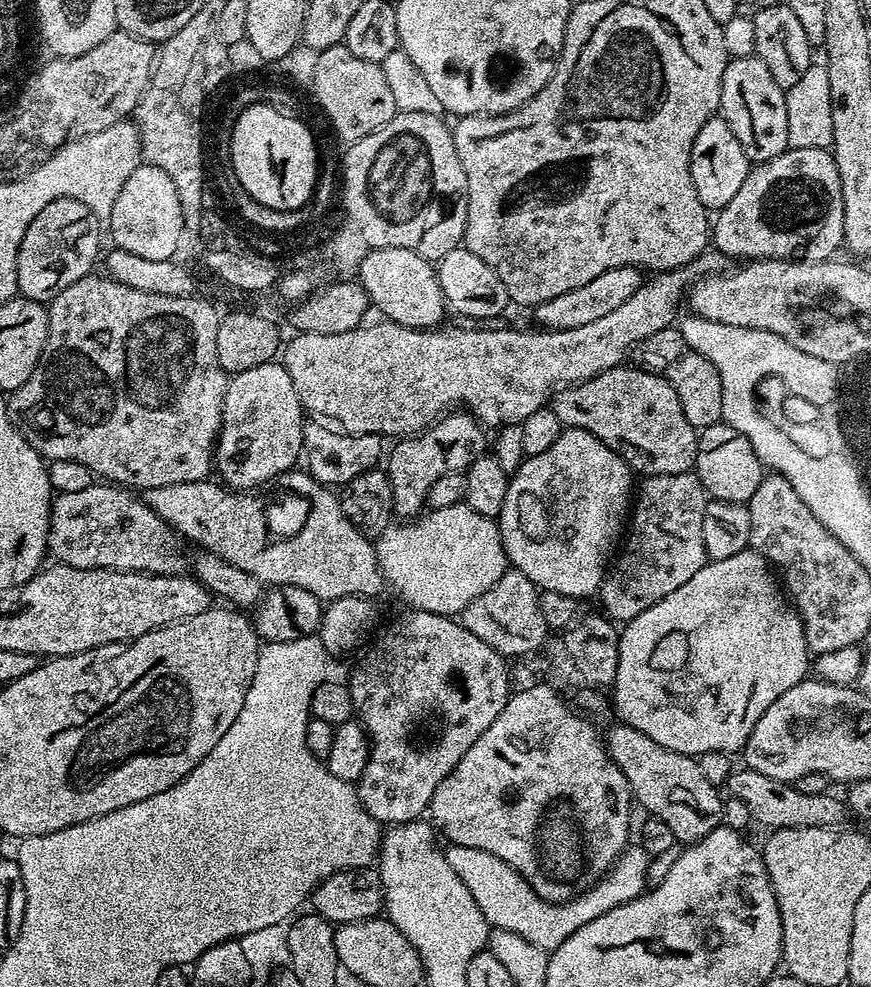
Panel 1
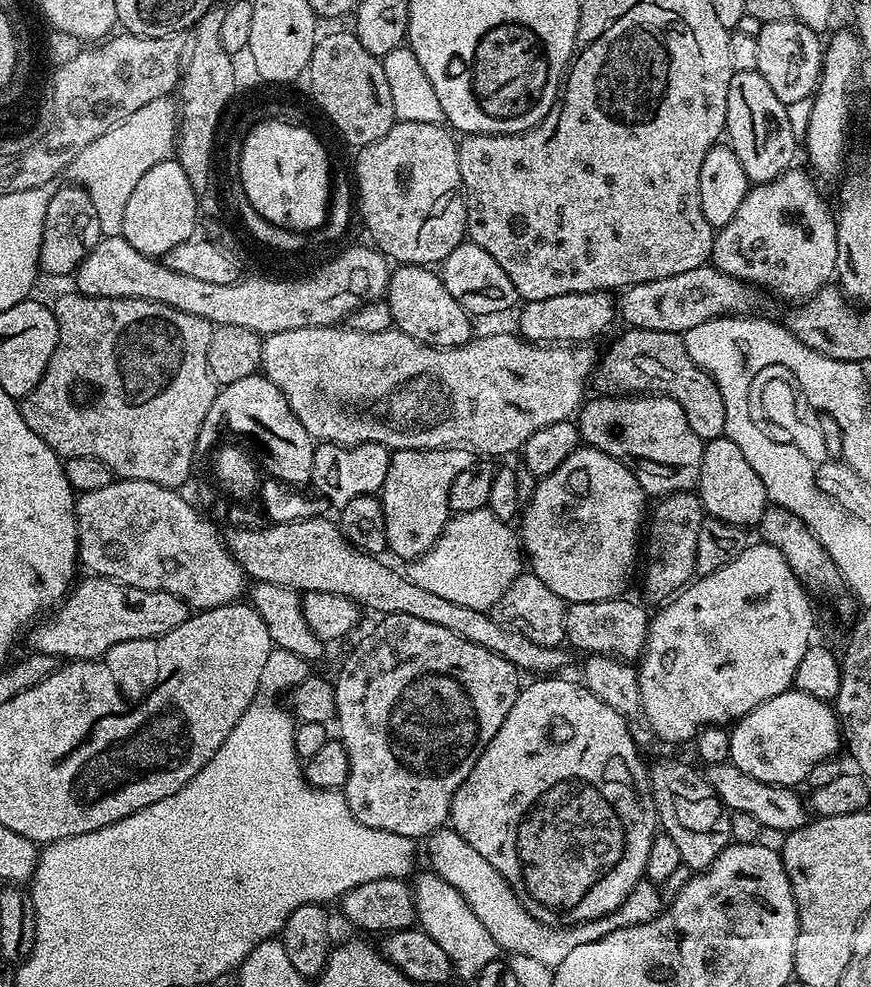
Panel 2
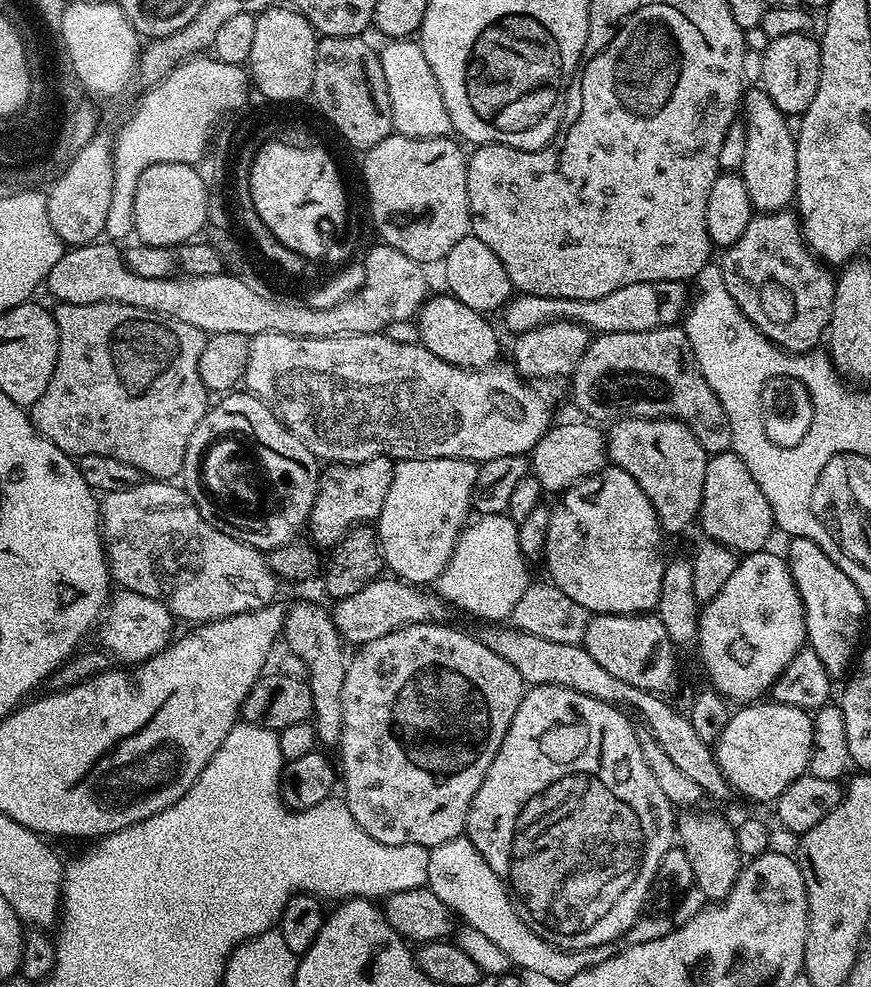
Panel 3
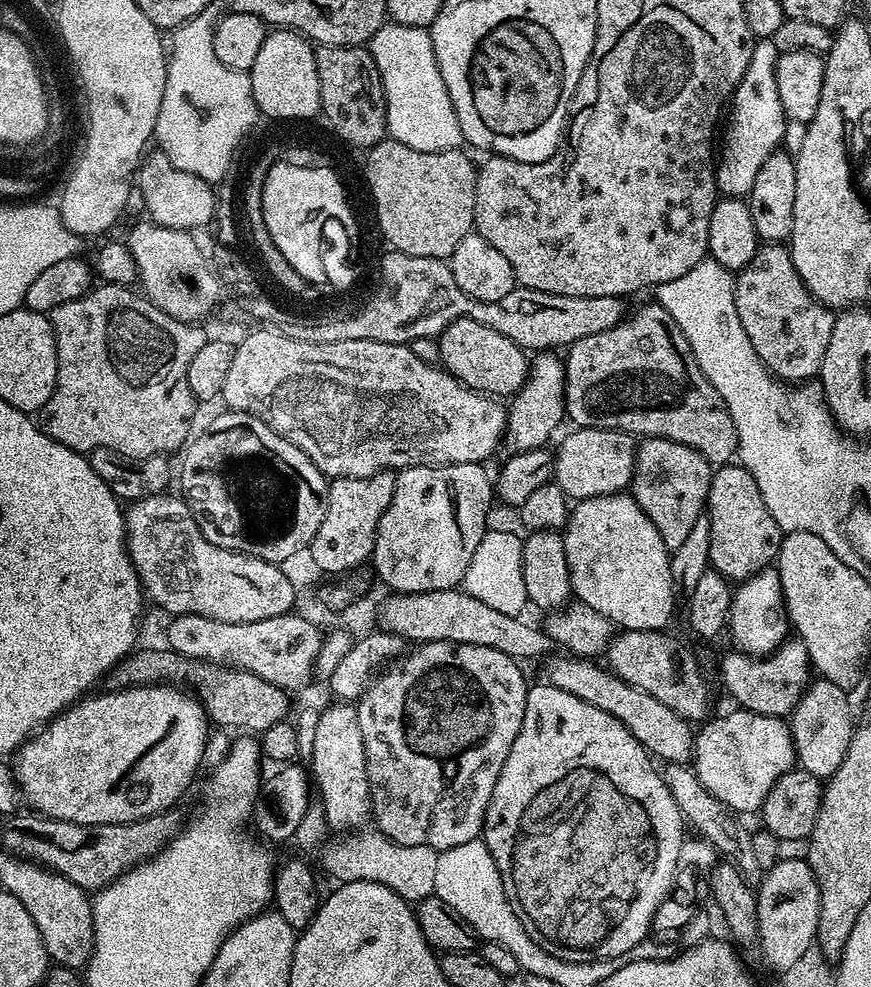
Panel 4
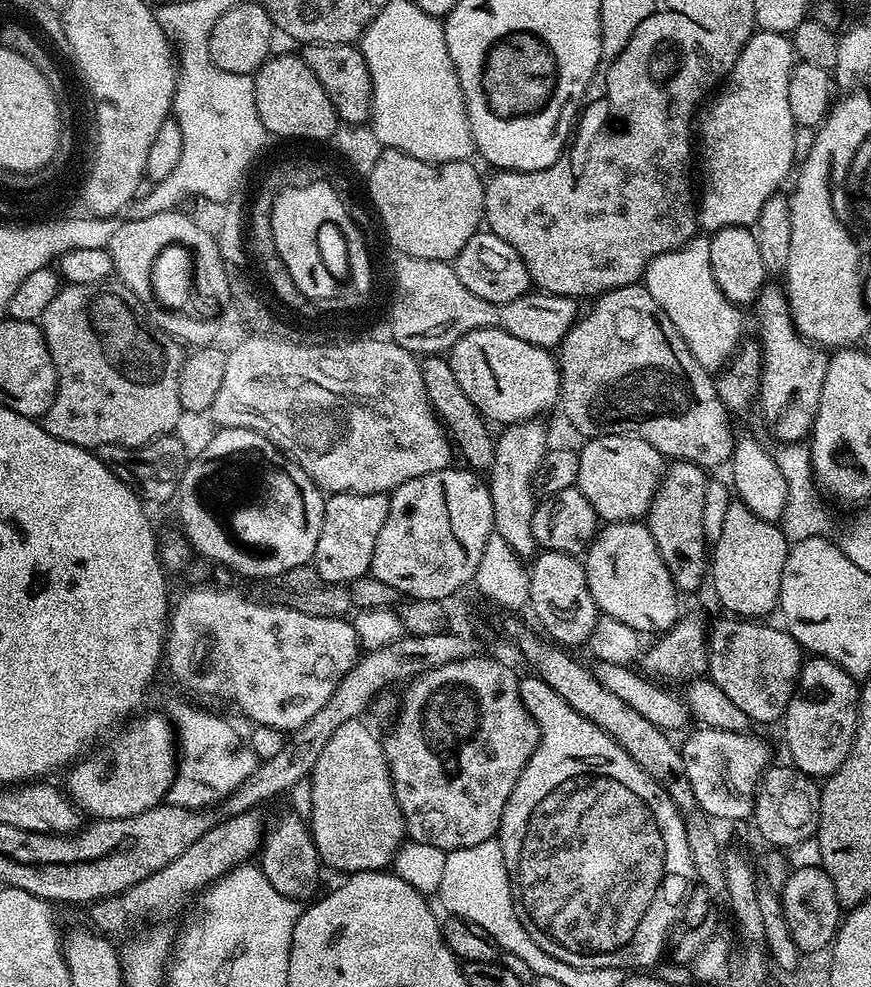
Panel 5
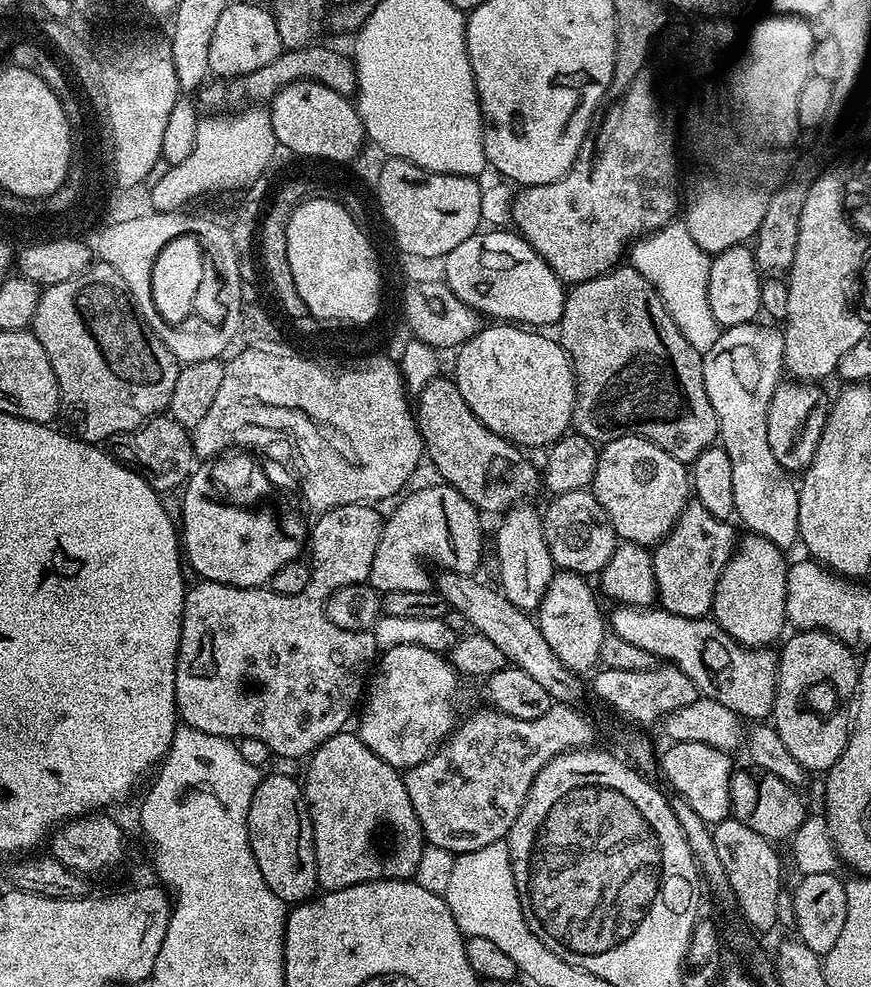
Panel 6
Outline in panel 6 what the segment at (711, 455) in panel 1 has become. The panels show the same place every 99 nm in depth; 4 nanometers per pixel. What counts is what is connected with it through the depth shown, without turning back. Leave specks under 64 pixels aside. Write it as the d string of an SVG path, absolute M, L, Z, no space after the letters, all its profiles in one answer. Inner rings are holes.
M744 534L739 537L735 552L722 570L722 578L718 578L711 619L726 634L730 634L730 638L749 650L775 645L775 640L779 641L785 635L784 626L788 619L787 574L790 564L788 560L784 561L784 556L779 546L766 537Z

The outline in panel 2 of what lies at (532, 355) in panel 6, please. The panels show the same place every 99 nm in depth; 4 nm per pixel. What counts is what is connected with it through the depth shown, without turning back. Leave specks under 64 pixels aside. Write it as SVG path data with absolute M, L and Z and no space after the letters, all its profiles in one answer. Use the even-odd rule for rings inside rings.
M401 264L391 269L388 277L386 303L390 306L392 323L401 332L435 348L457 348L473 339L473 317L446 290L443 279L423 264Z

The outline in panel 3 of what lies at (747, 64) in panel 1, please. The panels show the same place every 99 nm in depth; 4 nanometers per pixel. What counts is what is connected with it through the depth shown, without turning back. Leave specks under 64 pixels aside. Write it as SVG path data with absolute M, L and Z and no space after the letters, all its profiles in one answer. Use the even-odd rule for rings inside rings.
M760 86L749 87L745 91L742 97L742 120L748 123L748 128L744 132L746 154L738 172L746 182L746 194L750 194L750 202L757 213L783 212L796 198L796 138L793 129L788 129L789 121L784 113L778 110L778 106L774 106L774 102Z

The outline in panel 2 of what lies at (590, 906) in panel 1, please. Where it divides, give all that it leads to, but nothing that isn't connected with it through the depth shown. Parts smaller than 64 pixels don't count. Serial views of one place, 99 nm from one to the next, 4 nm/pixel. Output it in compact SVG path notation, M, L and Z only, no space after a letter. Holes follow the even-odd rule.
M445 826L433 832L427 837L426 844L428 860L432 863L429 864L431 871L450 882L450 886L454 886L454 890L458 890L458 894L466 898L478 922L482 922L482 926L486 926L486 931L490 933L490 938L494 938L497 949L504 951L505 948L505 953L513 956L525 956L534 958L537 962L546 962L546 966L553 970L578 946L594 942L619 928L650 922L666 907L666 900L660 897L661 889L645 878L636 883L632 893L622 902L622 906L609 916L587 920L585 924L543 924L524 909L522 902L518 902L506 878L502 878L502 874L498 874L498 870L494 870L494 866L490 866L490 862L486 862L486 858L482 858L482 854L478 854L478 850L474 850L474 846L470 846L470 842L463 840L453 828Z

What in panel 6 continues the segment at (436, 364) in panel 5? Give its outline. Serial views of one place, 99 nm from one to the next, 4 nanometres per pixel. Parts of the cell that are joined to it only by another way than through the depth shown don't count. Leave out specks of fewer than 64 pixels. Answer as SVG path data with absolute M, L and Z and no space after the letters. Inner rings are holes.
M437 374L432 380L426 382L423 389L418 393L420 408L418 404L418 423L420 426L420 437L424 439L424 450L427 463L436 467L436 472L441 481L450 485L458 494L469 500L481 513L497 512L503 514L510 508L516 507L531 501L531 496L536 491L541 491L542 476L530 461L525 453L511 440L494 434L481 420L466 406L466 398L458 390L455 379L444 377L444 374Z

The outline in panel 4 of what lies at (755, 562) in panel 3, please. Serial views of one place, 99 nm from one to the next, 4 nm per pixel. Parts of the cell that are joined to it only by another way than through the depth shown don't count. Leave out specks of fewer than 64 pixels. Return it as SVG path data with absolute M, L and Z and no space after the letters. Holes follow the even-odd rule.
M775 567L765 568L759 576L753 576L733 591L727 631L732 632L735 651L744 652L748 656L769 656L789 639L788 611L785 608L782 582Z

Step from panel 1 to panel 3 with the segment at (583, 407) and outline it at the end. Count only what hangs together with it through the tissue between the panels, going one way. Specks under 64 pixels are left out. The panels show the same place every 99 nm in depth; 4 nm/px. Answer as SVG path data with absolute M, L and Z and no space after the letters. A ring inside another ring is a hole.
M626 418L615 421L607 429L608 460L642 486L646 498L654 506L665 533L680 532L700 514L702 490L706 482L706 466L710 455L680 420L647 420Z

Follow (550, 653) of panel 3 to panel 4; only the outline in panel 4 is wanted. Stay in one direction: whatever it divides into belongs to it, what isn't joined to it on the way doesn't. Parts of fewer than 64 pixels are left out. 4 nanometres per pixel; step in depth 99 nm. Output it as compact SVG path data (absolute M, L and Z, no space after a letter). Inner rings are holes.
M556 654L548 662L547 683L554 685L558 690L566 690L580 698L582 702L590 702L590 706L598 706L598 710L606 710L606 714L618 718L618 722L622 722L622 726L626 726L630 734L634 734L636 741L657 761L664 764L688 764L693 759L693 725L674 710L670 710L665 703L658 702L653 694L627 684L611 668L608 666L602 668L598 665L600 663L592 658Z

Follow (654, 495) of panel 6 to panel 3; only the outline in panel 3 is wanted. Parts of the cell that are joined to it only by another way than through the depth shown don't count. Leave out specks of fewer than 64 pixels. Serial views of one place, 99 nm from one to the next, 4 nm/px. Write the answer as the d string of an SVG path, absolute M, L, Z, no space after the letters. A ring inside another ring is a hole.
M592 422L584 424L560 424L549 427L530 453L530 472L540 483L545 493L562 494L578 481L592 476L605 467L608 460L608 446L603 431L599 432L597 425Z

